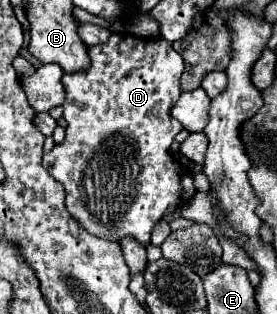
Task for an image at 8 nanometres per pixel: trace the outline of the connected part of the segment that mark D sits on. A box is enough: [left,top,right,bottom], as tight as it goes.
[43,34,195,246]

